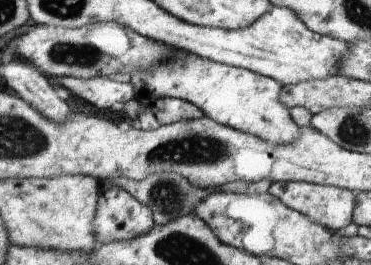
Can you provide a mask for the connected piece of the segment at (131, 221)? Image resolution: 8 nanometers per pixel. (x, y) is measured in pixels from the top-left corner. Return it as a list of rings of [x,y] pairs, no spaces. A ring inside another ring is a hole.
[[[105,181],[105,185],[102,185],[99,190],[97,202],[95,203],[95,214],[91,226],[96,247],[110,242],[119,242],[143,236],[155,224],[151,211],[146,206],[140,205],[138,201],[126,193],[125,189],[117,186],[113,181]]]

